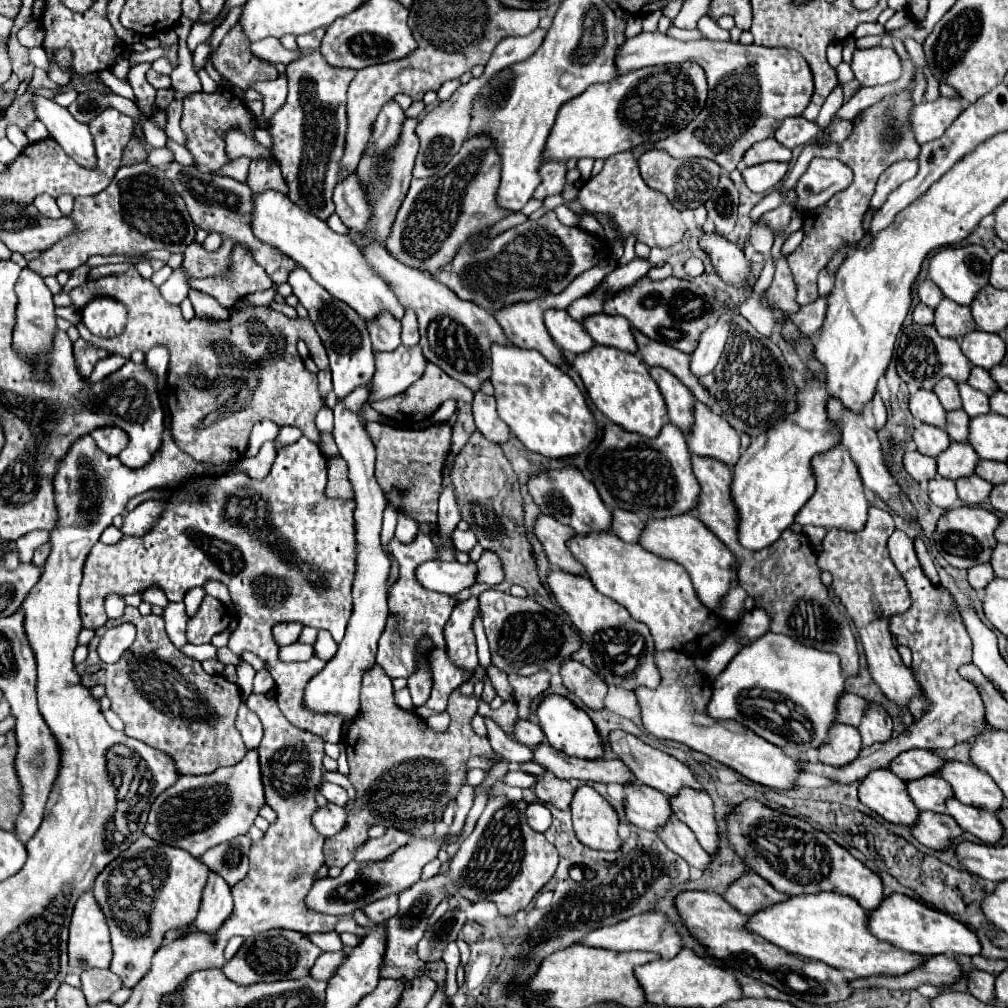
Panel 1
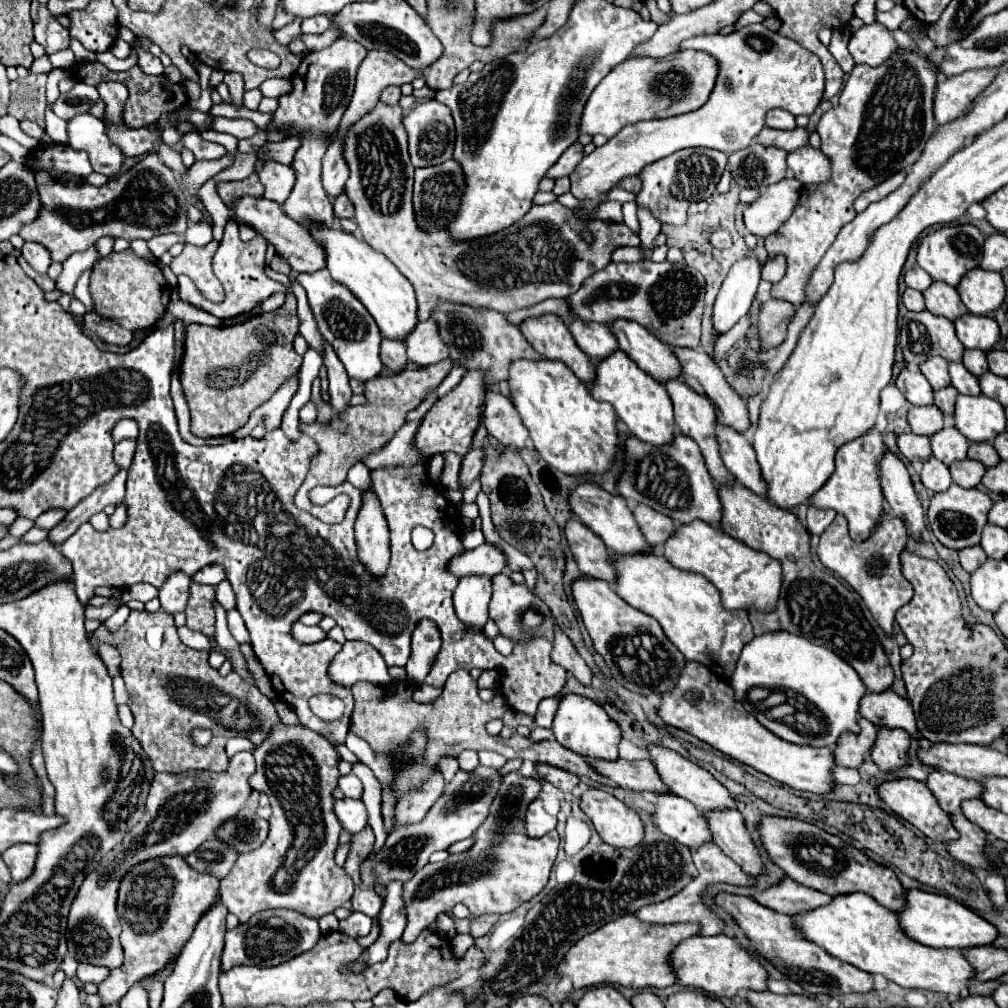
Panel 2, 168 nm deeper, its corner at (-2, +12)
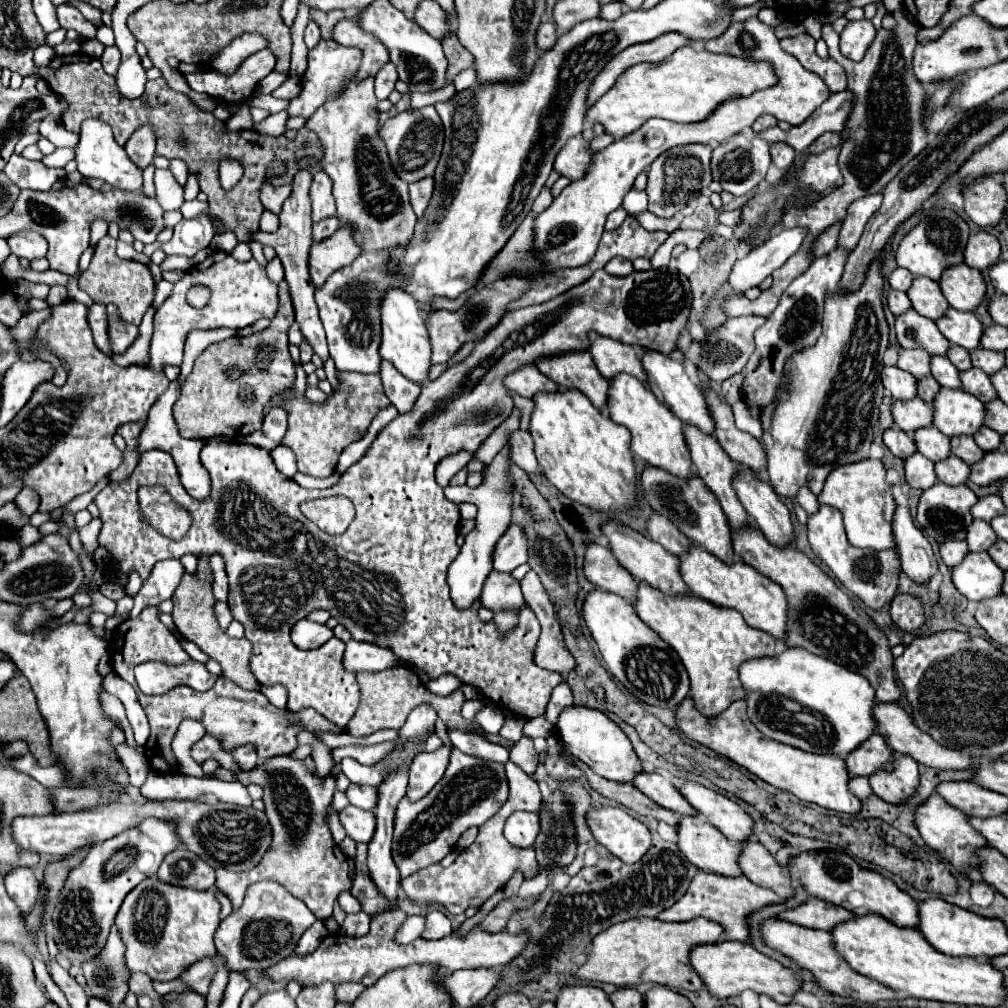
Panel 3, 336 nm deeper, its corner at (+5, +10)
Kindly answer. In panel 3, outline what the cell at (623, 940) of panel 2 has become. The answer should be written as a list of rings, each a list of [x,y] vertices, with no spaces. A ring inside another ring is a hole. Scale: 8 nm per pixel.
[[[632,918],[610,926],[608,930],[592,938],[592,948],[586,962],[576,970],[574,978],[588,982],[608,982],[616,986],[634,986],[640,982],[652,982],[668,986],[672,990],[700,990],[702,980],[690,966],[688,954],[696,944],[716,944],[724,940],[724,930],[720,924],[704,918],[670,924],[656,918]]]

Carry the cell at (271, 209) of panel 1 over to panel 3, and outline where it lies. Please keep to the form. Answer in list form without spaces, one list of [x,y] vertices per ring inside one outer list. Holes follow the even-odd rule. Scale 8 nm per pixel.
[[[388,286],[380,302],[380,322],[382,322],[382,344],[380,356],[390,360],[406,378],[414,382],[424,382],[430,368],[430,340],[424,326],[424,314],[420,312],[416,300],[398,286]]]

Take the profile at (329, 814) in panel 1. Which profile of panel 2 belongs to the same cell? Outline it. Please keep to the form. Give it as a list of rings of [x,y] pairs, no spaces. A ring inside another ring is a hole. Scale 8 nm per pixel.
[[[351,798],[337,800],[335,814],[341,820],[343,828],[351,830],[351,834],[357,834],[367,826],[367,810],[361,800],[351,800]]]

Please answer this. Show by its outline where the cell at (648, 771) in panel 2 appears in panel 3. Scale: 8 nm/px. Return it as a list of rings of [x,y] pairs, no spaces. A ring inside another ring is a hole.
[[[640,772],[634,778],[634,786],[642,794],[646,794],[650,800],[654,800],[656,804],[660,804],[680,816],[692,814],[692,806],[682,798],[682,794],[676,790],[676,786],[656,772]]]

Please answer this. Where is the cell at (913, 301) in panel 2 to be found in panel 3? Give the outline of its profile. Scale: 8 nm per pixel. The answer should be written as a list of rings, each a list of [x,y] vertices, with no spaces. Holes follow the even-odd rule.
[[[890,290],[888,292],[888,308],[892,310],[892,314],[894,316],[898,316],[898,314],[904,314],[904,312],[908,312],[910,308],[912,308],[912,304],[910,304],[910,300],[908,300],[908,296],[906,296],[906,292],[896,292],[896,290]]]

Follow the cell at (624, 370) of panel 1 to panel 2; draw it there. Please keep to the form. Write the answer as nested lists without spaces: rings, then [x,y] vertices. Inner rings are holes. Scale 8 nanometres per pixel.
[[[617,350],[611,354],[611,358],[605,358],[597,364],[597,380],[589,384],[589,392],[595,400],[609,402],[635,438],[653,446],[673,444],[677,426],[673,420],[673,404],[665,386],[657,380],[651,380],[651,376],[643,372],[625,352]]]

